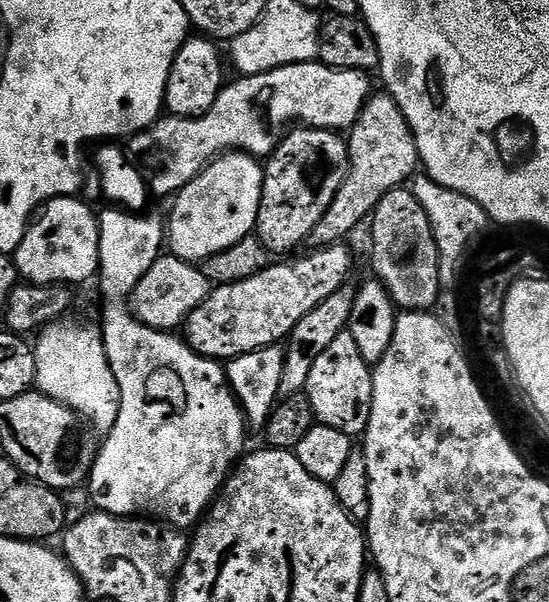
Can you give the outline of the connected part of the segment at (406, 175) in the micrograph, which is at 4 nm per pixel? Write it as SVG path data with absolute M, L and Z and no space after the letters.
M370 95L359 118L348 129L349 173L343 186L339 186L339 194L335 194L335 202L331 202L327 214L323 214L319 226L309 235L310 249L329 248L348 241L348 236L372 217L378 202L392 188L408 185L418 171L419 157L411 126L407 126L407 118L403 118L403 110L399 110L395 98L380 95Z

